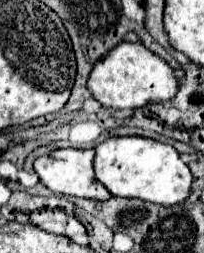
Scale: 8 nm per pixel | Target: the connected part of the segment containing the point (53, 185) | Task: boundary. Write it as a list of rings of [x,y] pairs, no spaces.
[[[57,149],[49,155],[43,155],[35,161],[35,171],[41,179],[41,183],[51,189],[53,193],[67,195],[67,197],[83,197],[83,199],[95,199],[95,201],[109,201],[111,193],[97,181],[93,173],[93,149]]]

